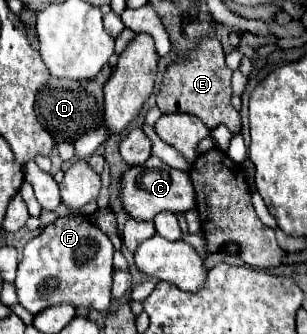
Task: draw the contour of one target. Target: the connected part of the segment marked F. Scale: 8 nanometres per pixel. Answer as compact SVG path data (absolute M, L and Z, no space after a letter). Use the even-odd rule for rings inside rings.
M86 214L76 216L60 216L50 226L46 226L36 238L32 238L24 246L22 262L18 266L16 274L16 294L20 304L32 312L38 314L44 308L56 306L56 304L70 304L74 308L94 308L94 310L108 310L112 304L110 288L112 288L112 242L110 238L90 220Z

